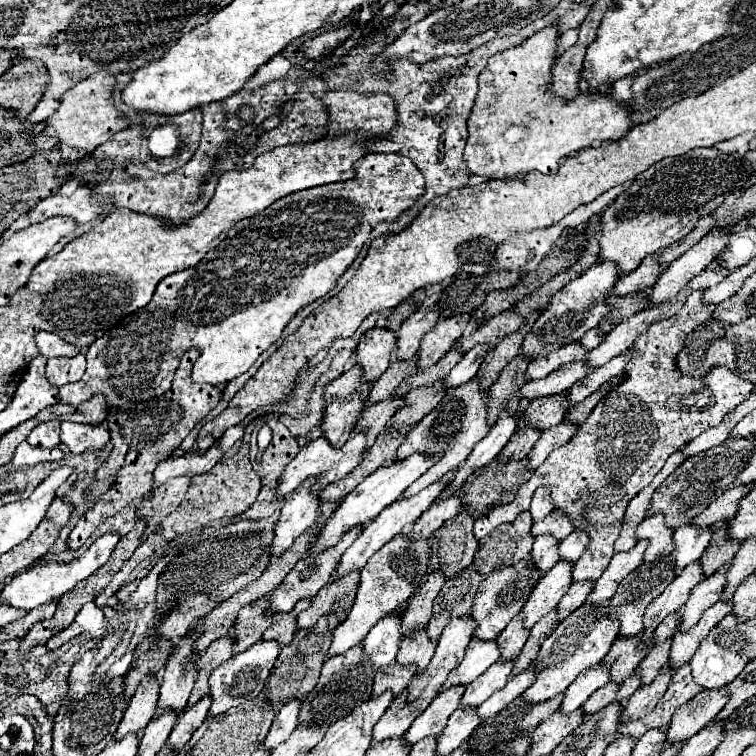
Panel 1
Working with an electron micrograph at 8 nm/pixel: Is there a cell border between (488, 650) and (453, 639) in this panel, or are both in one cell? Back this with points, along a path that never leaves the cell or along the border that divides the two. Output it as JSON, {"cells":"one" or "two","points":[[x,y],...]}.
{"cells":"two","points":[[444,690],[447,677],[463,660],[467,647],[469,647],[474,636]]}

